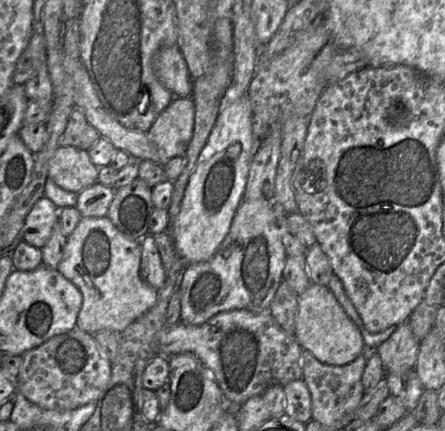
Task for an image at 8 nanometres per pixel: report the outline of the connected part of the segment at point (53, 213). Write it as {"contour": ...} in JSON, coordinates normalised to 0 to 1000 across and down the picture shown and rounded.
{"contour":[[[103,455],[88,462],[58,501],[49,559],[94,578],[108,561],[130,508],[133,485]]]}

